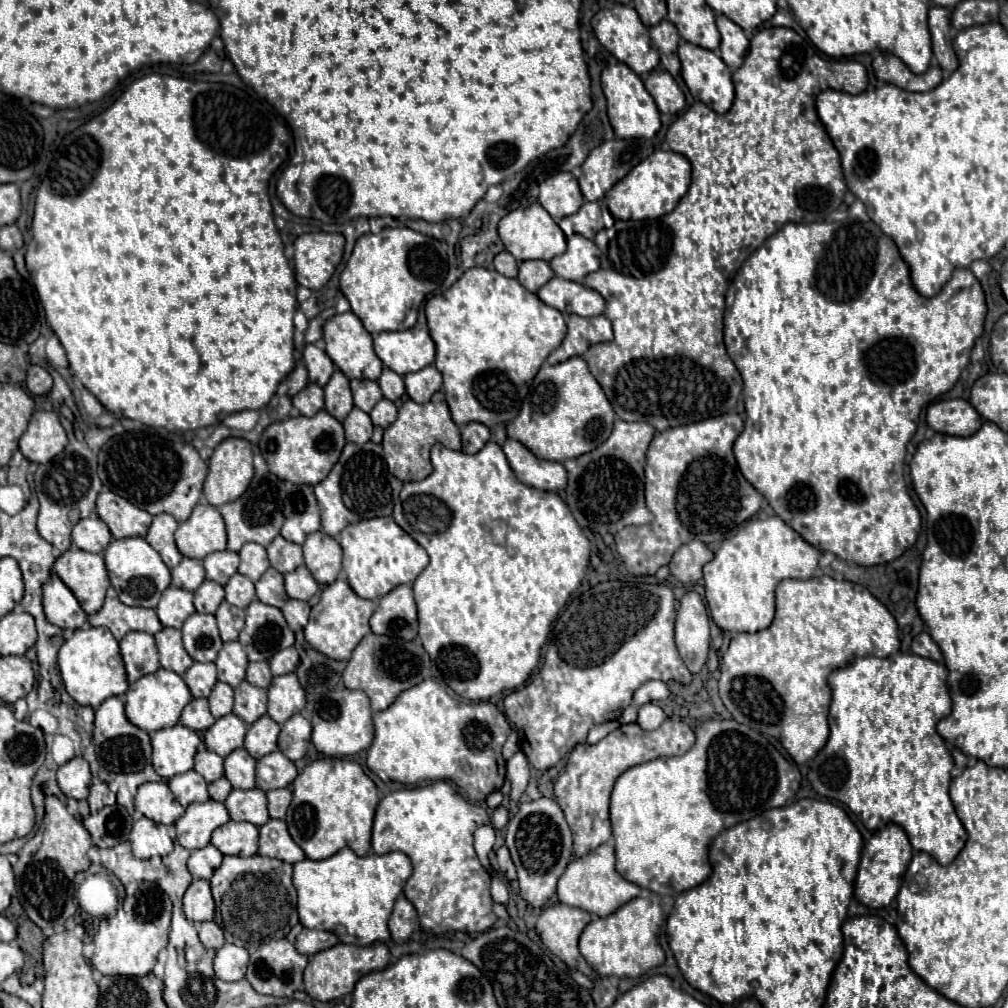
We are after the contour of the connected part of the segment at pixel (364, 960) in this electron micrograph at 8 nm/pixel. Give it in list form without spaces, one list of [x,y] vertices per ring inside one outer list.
[[[375,942],[371,946],[355,946],[355,944],[335,944],[333,948],[321,950],[315,954],[305,968],[305,992],[321,1002],[343,998],[351,994],[359,978],[369,972],[383,970],[389,964],[389,948],[383,942]]]

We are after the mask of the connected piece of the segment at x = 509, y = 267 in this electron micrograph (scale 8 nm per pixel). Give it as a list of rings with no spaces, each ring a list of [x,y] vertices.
[[[499,252],[497,256],[495,256],[495,260],[493,260],[493,264],[495,264],[495,270],[497,272],[501,272],[501,274],[505,274],[505,276],[509,276],[509,278],[517,278],[517,262],[515,262],[515,258],[509,254],[509,252]]]

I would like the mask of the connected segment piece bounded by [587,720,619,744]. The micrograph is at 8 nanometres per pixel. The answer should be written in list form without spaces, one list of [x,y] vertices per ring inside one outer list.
[[[613,720],[613,722],[605,722],[605,724],[599,724],[599,726],[595,726],[591,732],[589,732],[589,736],[587,736],[587,744],[595,744],[595,742],[599,742],[599,740],[603,740],[611,730],[615,730],[619,726],[619,722],[617,720]]]

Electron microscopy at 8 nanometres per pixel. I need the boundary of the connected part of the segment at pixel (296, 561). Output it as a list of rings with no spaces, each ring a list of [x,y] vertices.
[[[277,536],[267,548],[271,566],[281,574],[287,574],[303,564],[303,550],[295,542],[287,542],[283,536]]]

